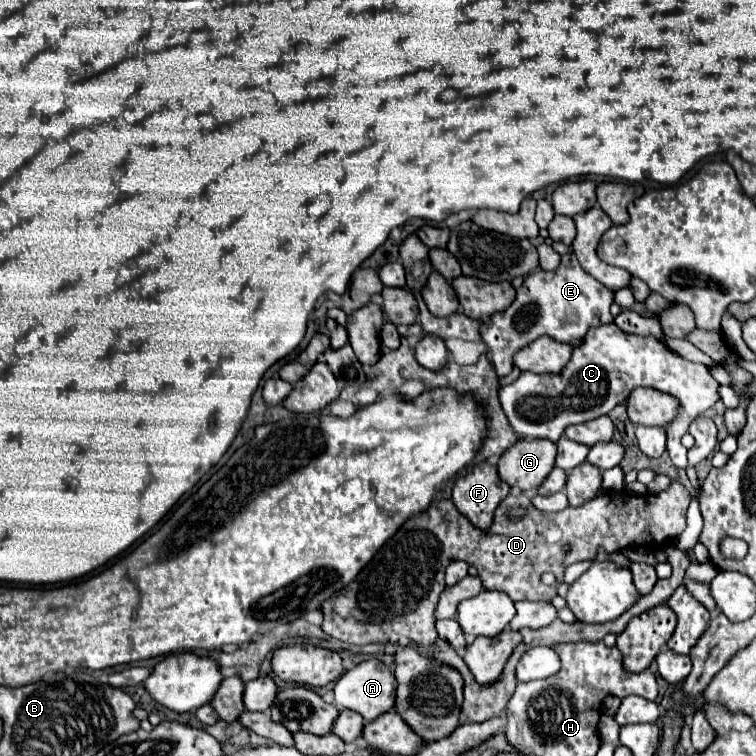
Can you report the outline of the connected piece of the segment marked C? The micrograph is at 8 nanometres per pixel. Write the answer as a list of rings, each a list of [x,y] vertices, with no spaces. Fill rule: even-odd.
[[[606,324],[586,334],[586,340],[574,348],[572,358],[562,368],[562,372],[558,374],[522,372],[518,380],[500,388],[500,402],[514,432],[518,432],[522,438],[548,438],[556,442],[566,426],[582,424],[608,414],[616,404],[626,402],[630,392],[638,386],[652,386],[660,392],[676,396],[682,404],[678,416],[680,422],[672,422],[666,432],[668,432],[668,452],[672,462],[676,466],[684,464],[688,478],[696,490],[696,496],[692,498],[692,504],[688,508],[688,526],[676,540],[676,548],[688,552],[698,544],[702,532],[702,514],[698,504],[702,486],[696,478],[696,470],[688,468],[686,460],[688,450],[680,444],[680,438],[688,432],[688,426],[696,416],[700,416],[720,400],[718,396],[720,384],[714,380],[710,368],[680,358],[654,336],[642,338],[622,332],[616,324]]]

